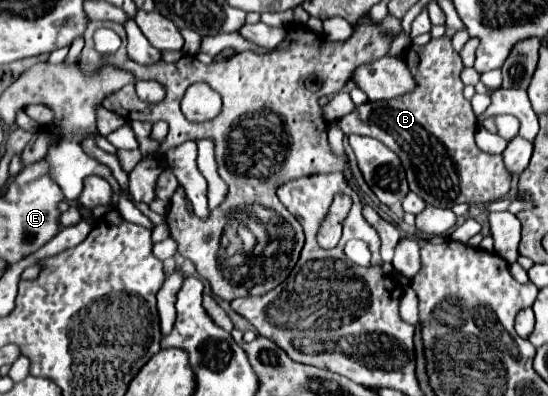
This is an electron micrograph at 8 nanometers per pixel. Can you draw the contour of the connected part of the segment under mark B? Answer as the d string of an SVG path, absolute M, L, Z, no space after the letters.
M448 37L432 39L430 43L418 47L412 45L406 51L404 57L408 69L412 71L414 79L418 81L418 87L402 97L390 99L390 101L370 101L366 105L356 107L350 115L338 119L338 125L346 135L356 133L356 135L368 135L378 141L382 141L388 149L392 149L400 159L406 169L408 185L410 191L420 195L428 205L434 207L454 207L456 203L488 203L502 199L508 189L510 189L510 179L512 175L508 173L502 155L490 155L484 153L476 147L474 143L474 133L478 127L476 115L472 111L470 101L464 99L462 95L462 81L460 81L460 71L464 69L460 55L452 49L452 43Z

